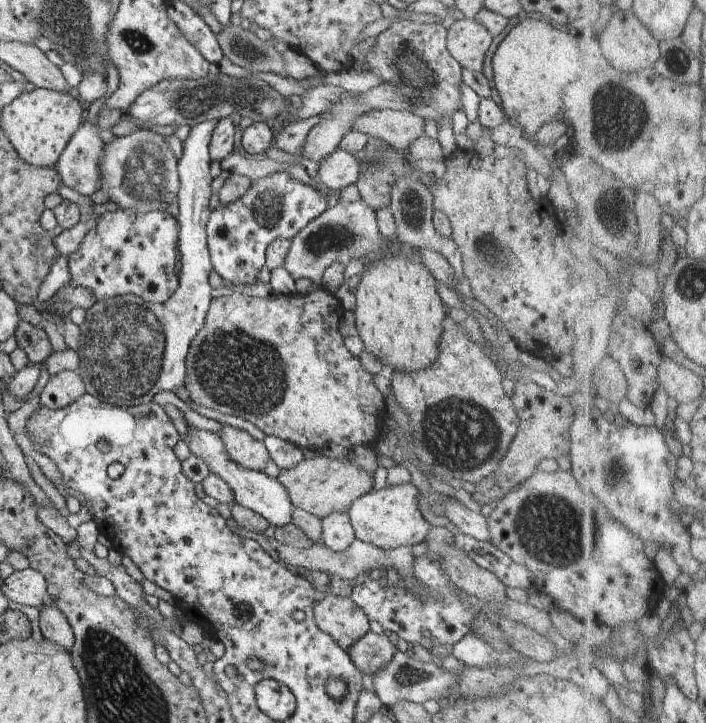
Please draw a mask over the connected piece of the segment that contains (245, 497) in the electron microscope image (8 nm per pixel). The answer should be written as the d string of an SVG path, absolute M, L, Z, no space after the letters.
M188 426L187 436L184 442L189 446L192 455L200 457L205 462L210 473L218 475L228 484L234 493L235 503L257 512L269 524L274 524L274 526L281 527L291 522L294 506L288 491L278 479L272 478L260 471L244 468L237 462L234 462L230 458L222 439L211 431Z

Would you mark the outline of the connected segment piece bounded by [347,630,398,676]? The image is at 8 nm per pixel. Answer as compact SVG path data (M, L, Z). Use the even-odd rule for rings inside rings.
M369 630L347 652L356 668L362 674L371 676L372 662L382 662L382 666L384 666L388 664L396 651L398 651L396 646L392 645L386 635L380 636Z

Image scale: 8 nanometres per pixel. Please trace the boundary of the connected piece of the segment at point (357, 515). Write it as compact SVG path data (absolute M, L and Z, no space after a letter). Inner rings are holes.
M411 482L372 489L359 496L350 507L349 519L354 527L356 539L381 549L398 552L402 548L412 547L425 540L429 524L424 520L418 505L419 491Z

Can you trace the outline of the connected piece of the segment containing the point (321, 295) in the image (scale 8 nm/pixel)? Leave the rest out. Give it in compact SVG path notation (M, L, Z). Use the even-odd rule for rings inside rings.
M316 288L315 291L300 295L298 292L289 295L273 293L267 297L253 297L245 293L231 292L231 294L213 298L209 304L204 324L198 334L192 339L186 357L187 375L185 387L191 392L191 399L195 404L218 410L222 414L230 414L243 418L246 422L252 422L266 435L274 435L278 440L290 440L299 448L308 443L315 445L319 451L323 444L338 445L340 448L347 448L349 451L354 446L370 446L379 440L380 432L384 429L383 420L387 416L385 397L382 396L376 385L373 376L362 368L360 360L353 355L344 342L340 333L339 324L344 309L341 302L328 291Z

